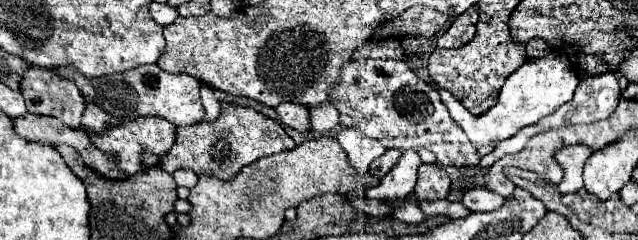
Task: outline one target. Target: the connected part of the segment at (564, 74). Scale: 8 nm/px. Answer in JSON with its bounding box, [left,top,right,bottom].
[438,52,578,148]

